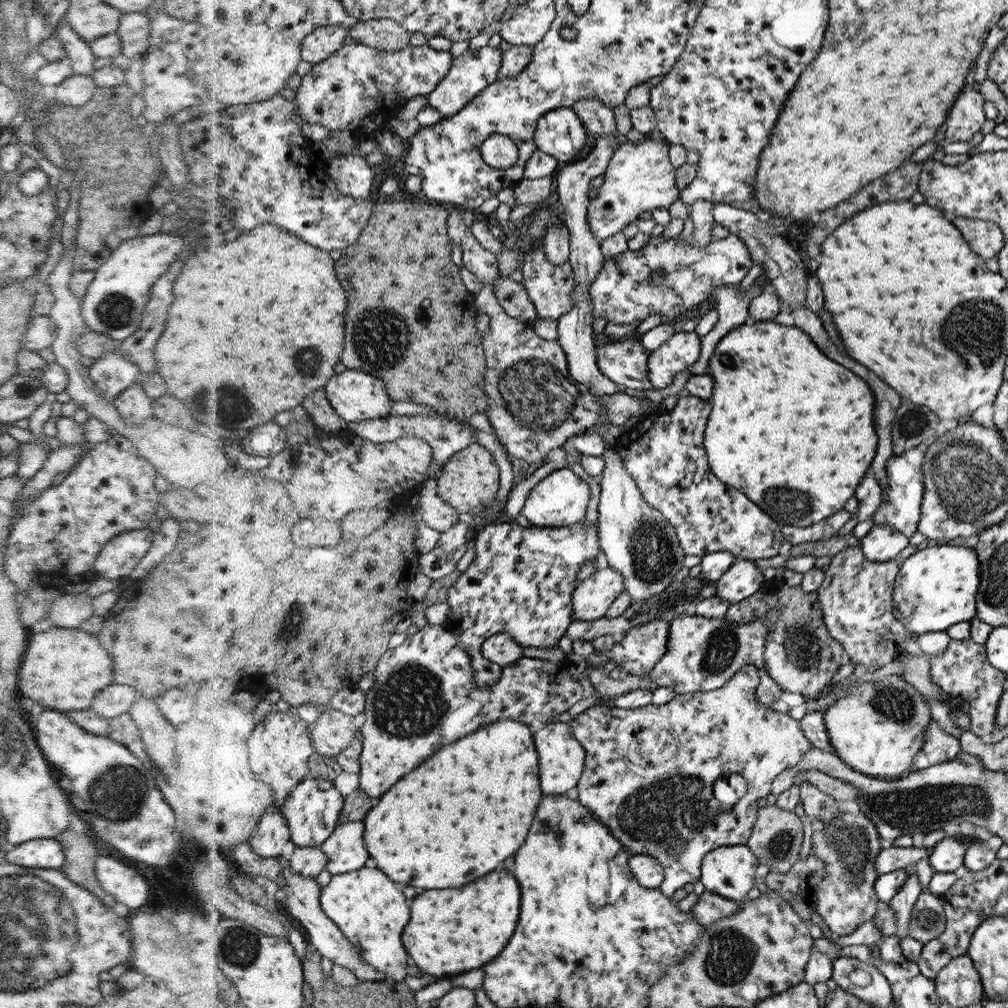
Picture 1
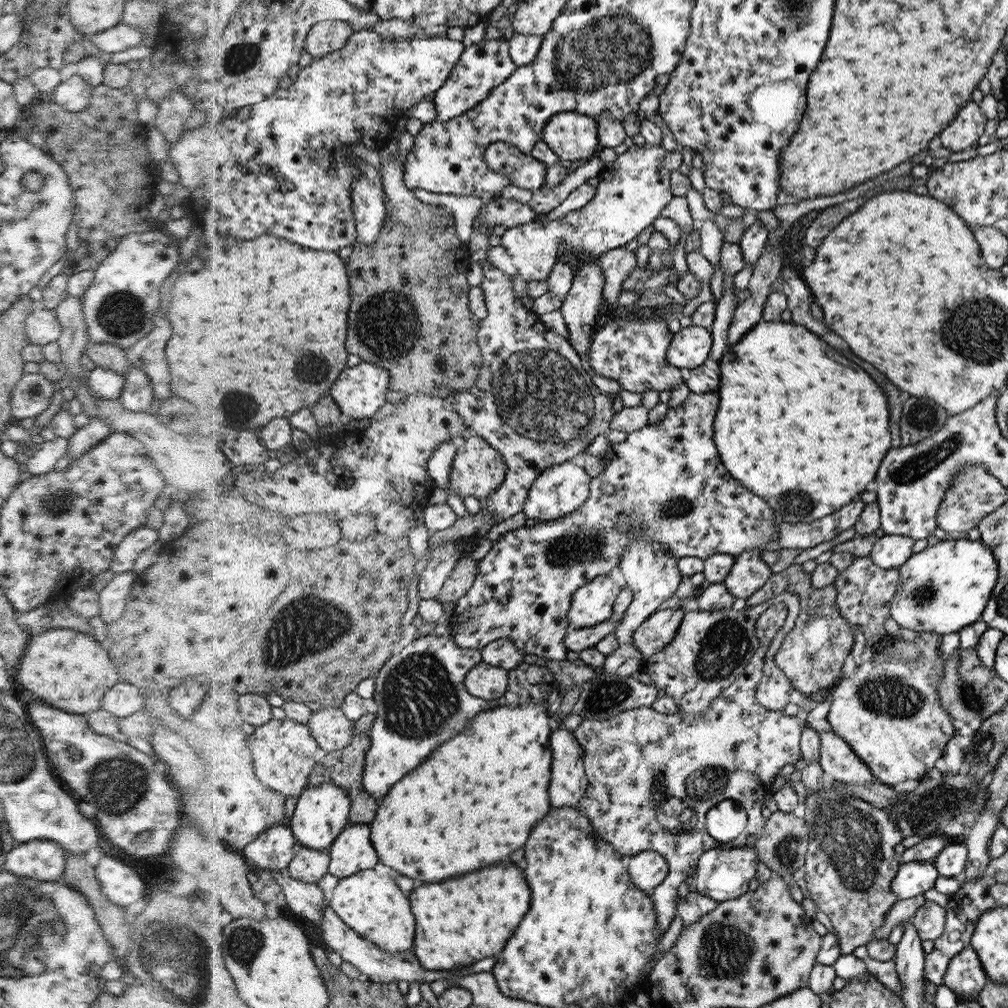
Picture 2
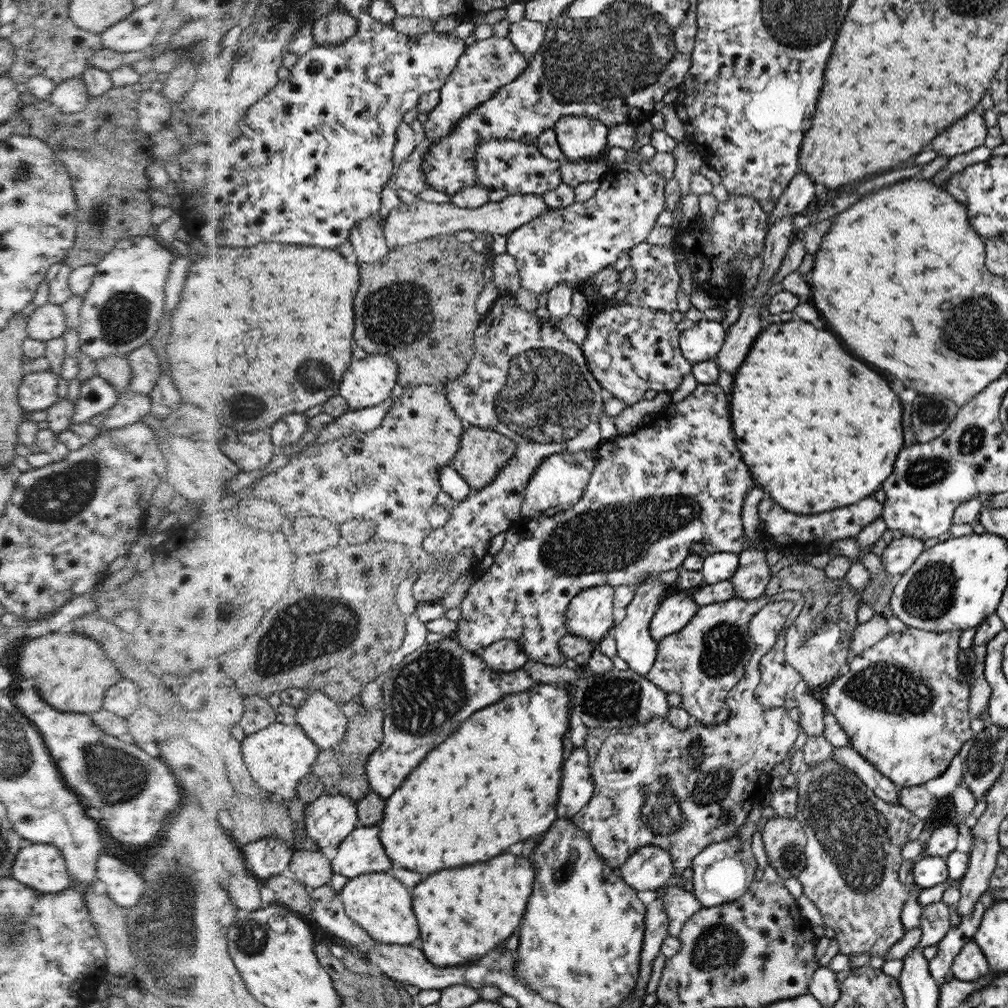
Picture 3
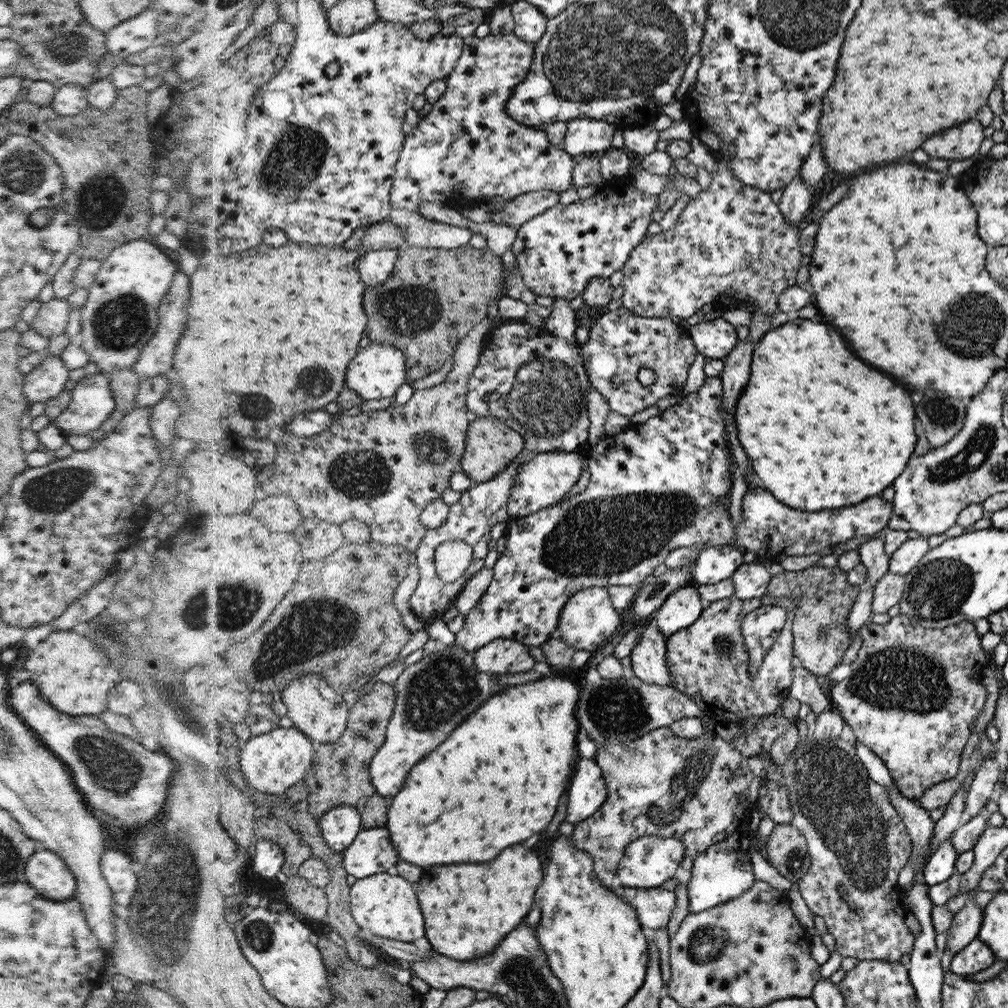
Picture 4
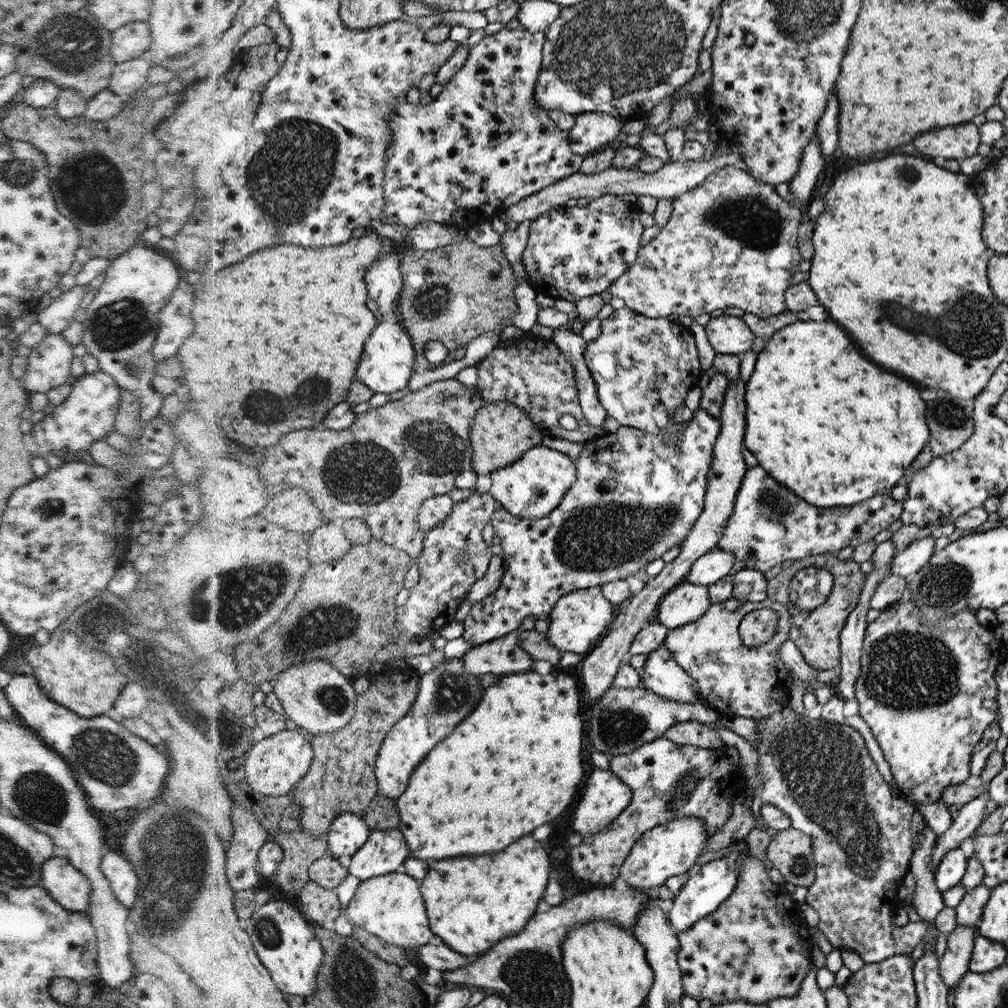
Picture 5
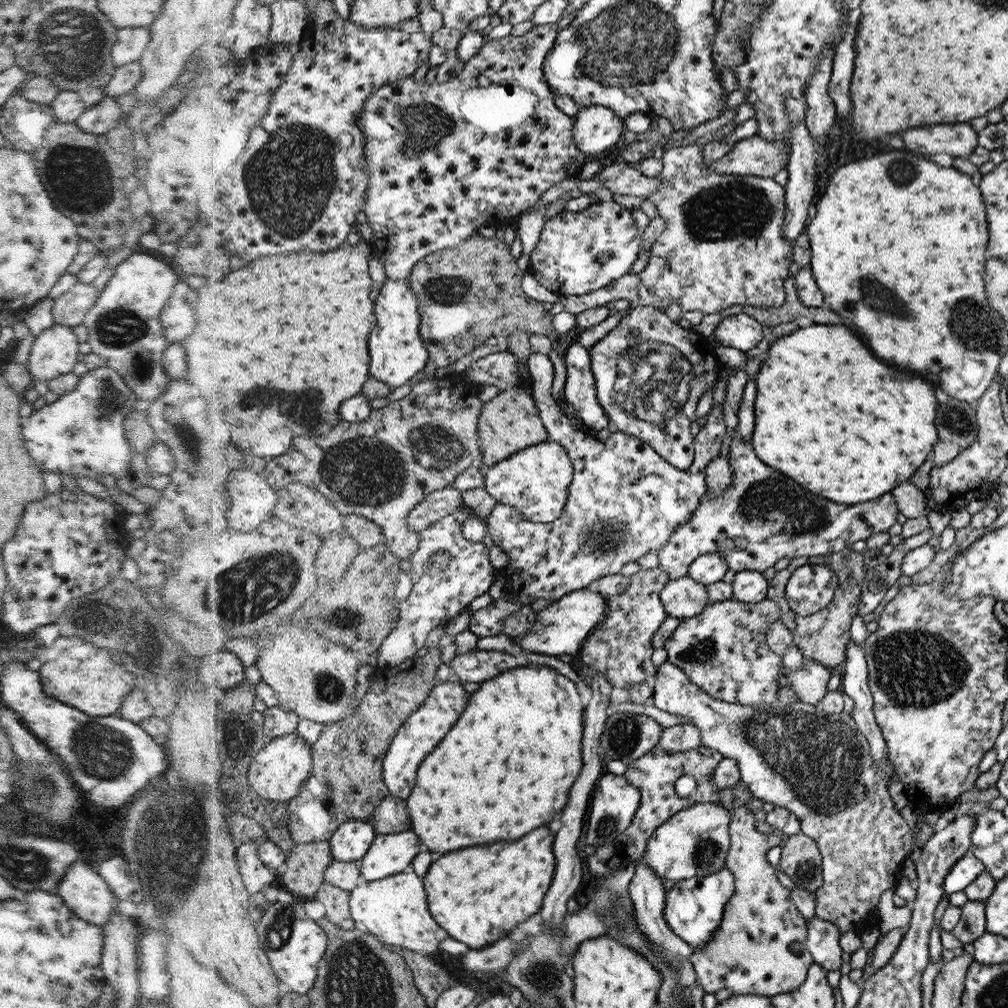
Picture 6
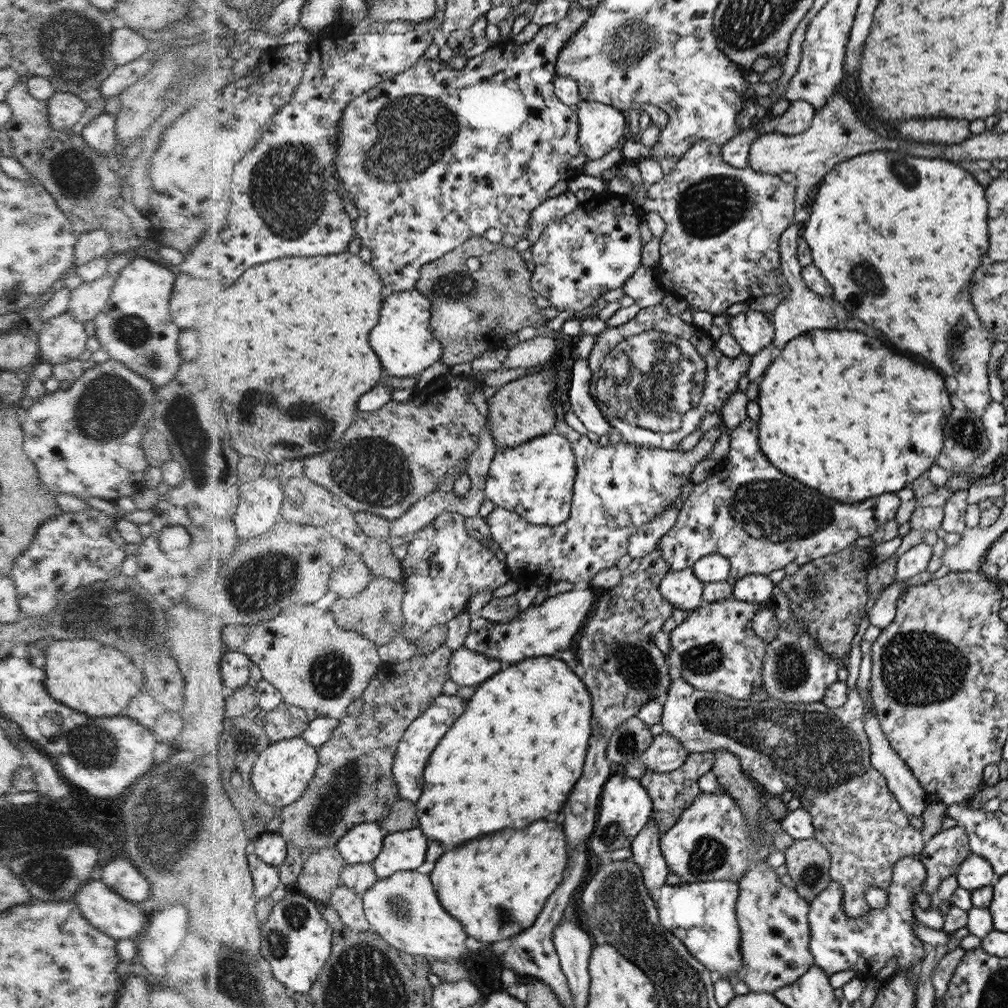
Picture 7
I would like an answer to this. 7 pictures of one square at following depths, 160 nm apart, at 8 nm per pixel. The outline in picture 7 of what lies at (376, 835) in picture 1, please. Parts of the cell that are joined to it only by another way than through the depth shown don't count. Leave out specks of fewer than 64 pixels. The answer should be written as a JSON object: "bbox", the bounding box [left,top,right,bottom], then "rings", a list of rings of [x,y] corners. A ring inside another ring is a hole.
{"bbox":[417,656,592,844],"rings":[[[554,656],[528,658],[504,665],[498,673],[475,688],[467,701],[464,718],[439,744],[427,766],[423,797],[417,802],[421,829],[438,842],[462,844],[502,828],[524,828],[534,820],[560,812],[576,780],[582,776],[582,764],[592,734],[592,703],[580,678]]]}

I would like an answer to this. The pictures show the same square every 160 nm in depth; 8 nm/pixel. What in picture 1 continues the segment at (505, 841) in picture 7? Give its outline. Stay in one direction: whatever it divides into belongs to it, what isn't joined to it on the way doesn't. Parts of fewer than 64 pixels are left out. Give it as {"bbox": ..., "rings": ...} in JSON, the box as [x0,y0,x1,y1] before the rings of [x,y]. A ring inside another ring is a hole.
{"bbox":[404,870,522,977],"rings":[[[504,870],[486,874],[484,878],[478,878],[476,882],[456,888],[456,890],[428,890],[422,894],[412,908],[412,924],[404,932],[404,944],[408,946],[408,952],[414,956],[418,966],[436,977],[456,977],[460,972],[468,972],[474,968],[480,968],[488,964],[492,958],[496,958],[502,948],[508,944],[510,936],[514,934],[518,926],[518,914],[522,894],[516,878]]]}

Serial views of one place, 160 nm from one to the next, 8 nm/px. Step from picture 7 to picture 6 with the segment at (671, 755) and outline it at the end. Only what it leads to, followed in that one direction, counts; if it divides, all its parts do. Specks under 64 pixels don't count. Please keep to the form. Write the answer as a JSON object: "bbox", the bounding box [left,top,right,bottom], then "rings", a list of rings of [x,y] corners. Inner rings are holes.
{"bbox":[657,723,702,753],"rings":[[[680,723],[665,728],[657,744],[667,753],[681,753],[702,746],[701,732],[692,723]]]}

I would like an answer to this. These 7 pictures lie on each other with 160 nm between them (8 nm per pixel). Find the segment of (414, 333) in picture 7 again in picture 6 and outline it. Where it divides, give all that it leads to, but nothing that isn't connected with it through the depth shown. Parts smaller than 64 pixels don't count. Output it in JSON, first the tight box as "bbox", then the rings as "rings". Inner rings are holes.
{"bbox":[372,276,431,389],"rings":[[[387,276],[376,304],[380,326],[376,334],[372,334],[372,376],[393,389],[400,388],[424,372],[431,359],[431,352],[421,334],[423,314],[420,312],[419,295],[415,293],[410,279],[390,279]]]}

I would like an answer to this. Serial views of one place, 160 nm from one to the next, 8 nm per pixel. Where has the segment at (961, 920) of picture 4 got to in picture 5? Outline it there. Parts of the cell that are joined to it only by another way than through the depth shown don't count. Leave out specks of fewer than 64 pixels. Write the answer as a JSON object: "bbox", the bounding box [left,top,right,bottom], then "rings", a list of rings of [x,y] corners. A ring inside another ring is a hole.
{"bbox":[939,926,977,987],"rings":[[[956,926],[947,940],[947,948],[939,960],[939,971],[946,987],[958,986],[962,975],[969,970],[968,965],[977,937],[975,928]]]}

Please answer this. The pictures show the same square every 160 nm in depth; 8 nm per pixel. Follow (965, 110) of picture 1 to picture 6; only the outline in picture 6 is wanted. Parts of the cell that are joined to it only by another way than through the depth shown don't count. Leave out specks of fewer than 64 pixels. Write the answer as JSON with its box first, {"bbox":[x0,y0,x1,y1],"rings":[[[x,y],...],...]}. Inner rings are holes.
{"bbox":[904,123,979,156],"rings":[[[948,123],[940,126],[922,126],[904,132],[906,148],[920,154],[950,154],[966,156],[978,146],[979,136],[972,130],[970,123]]]}

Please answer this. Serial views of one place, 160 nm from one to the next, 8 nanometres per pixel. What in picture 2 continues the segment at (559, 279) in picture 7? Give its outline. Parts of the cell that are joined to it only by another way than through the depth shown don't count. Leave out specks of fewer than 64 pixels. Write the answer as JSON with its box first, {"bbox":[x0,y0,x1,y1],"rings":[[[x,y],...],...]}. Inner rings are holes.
{"bbox":[500,145,673,282],"rings":[[[633,145],[617,159],[608,163],[599,176],[599,183],[596,186],[593,199],[582,208],[565,214],[562,218],[554,221],[530,221],[517,227],[506,229],[500,238],[501,245],[512,257],[513,265],[517,273],[527,282],[531,280],[547,280],[551,274],[552,267],[558,262],[560,254],[564,250],[581,253],[593,261],[615,248],[624,247],[627,242],[637,238],[638,234],[648,228],[650,224],[660,217],[662,209],[673,199],[671,191],[671,172],[664,168],[663,162],[666,150],[662,145]]]}

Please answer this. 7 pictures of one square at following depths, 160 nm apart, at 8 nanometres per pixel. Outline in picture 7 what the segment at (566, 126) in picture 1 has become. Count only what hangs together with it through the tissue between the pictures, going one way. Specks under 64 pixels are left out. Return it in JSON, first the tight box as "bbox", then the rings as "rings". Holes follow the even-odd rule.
{"bbox":[576,100,626,160],"rings":[[[581,100],[576,110],[579,117],[579,145],[588,160],[602,158],[625,136],[626,120],[616,107],[594,100]]]}

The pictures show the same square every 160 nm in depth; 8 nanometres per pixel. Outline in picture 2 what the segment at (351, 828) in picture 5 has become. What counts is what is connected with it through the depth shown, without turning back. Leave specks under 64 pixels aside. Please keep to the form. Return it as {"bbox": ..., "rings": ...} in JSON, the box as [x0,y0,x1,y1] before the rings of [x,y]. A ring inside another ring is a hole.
{"bbox":[290,782,353,850],"rings":[[[335,782],[308,786],[299,798],[290,824],[300,842],[300,847],[330,850],[337,838],[351,826],[352,807],[353,800],[350,799],[349,791]]]}

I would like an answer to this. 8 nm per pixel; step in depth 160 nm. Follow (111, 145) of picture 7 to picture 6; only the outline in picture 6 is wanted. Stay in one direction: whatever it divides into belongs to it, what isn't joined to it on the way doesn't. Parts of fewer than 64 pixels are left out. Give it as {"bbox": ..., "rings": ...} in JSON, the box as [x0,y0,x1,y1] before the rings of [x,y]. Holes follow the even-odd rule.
{"bbox":[74,94,123,134],"rings":[[[105,94],[98,104],[88,107],[74,124],[89,133],[106,134],[106,131],[114,127],[123,114],[116,99]]]}

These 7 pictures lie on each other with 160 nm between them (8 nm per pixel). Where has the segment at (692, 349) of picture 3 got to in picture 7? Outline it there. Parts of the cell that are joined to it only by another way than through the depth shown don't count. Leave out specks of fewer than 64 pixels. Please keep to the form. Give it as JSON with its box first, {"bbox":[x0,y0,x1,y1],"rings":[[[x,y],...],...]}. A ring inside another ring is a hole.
{"bbox":[728,309,774,356],"rings":[[[748,309],[729,317],[728,328],[742,352],[751,356],[774,340],[774,327],[761,311]]]}

